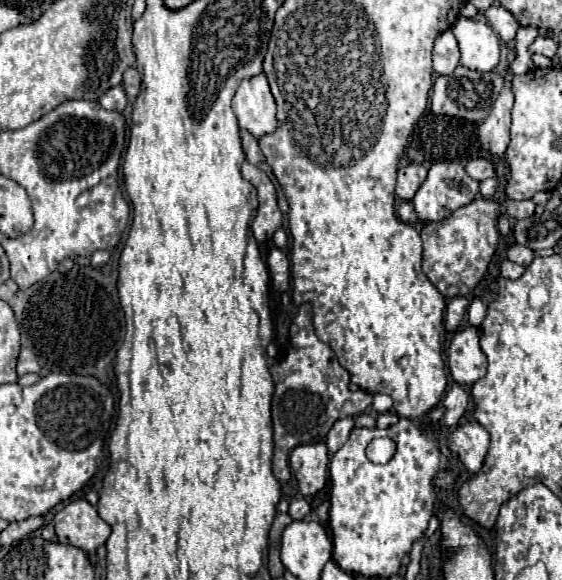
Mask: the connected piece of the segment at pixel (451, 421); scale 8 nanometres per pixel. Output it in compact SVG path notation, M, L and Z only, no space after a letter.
M455 383L455 385L447 391L447 395L445 395L445 399L443 399L443 405L445 405L447 411L445 411L445 415L443 415L441 425L443 425L443 427L455 425L455 423L459 421L459 417L463 415L465 407L467 407L467 401L469 401L467 391L463 389L463 385Z

